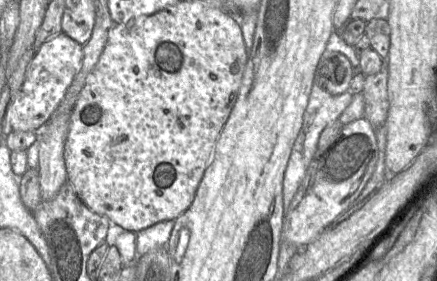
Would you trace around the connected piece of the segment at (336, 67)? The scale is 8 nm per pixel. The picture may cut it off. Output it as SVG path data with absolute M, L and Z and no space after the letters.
M325 50L315 73L317 72L324 78L326 91L332 95L339 95L347 91L357 69L343 53Z

